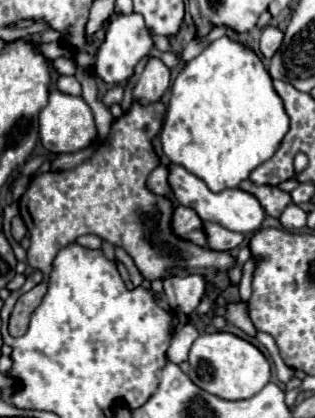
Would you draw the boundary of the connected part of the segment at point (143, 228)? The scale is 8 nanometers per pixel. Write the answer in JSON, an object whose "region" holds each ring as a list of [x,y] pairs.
{"region":[[[161,102],[141,106],[133,104],[111,126],[107,140],[97,152],[71,170],[43,172],[31,178],[29,188],[19,200],[21,218],[31,234],[27,262],[49,274],[57,252],[75,244],[79,236],[95,234],[113,246],[121,246],[149,282],[165,280],[165,276],[199,274],[215,292],[225,292],[233,284],[229,270],[237,258],[229,252],[217,252],[181,240],[173,232],[173,202],[167,196],[157,196],[147,188],[147,176],[161,164],[151,140],[163,126],[165,106]]]}

